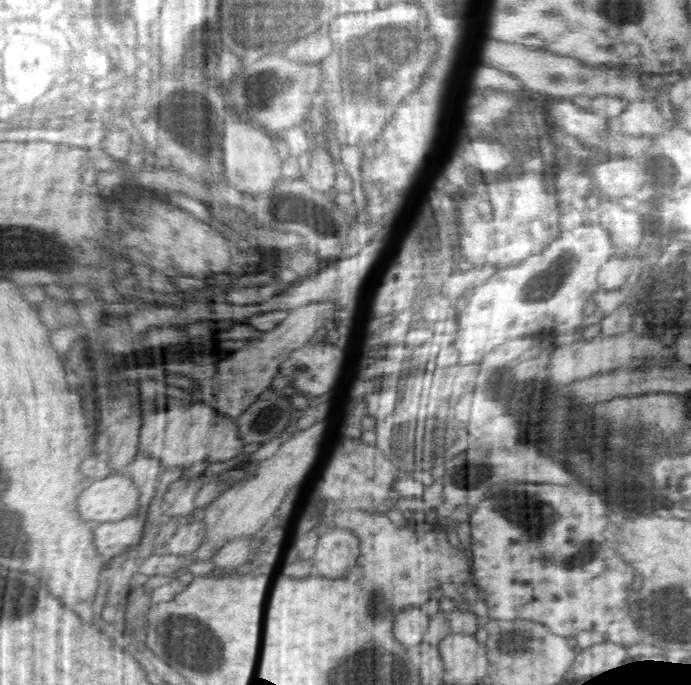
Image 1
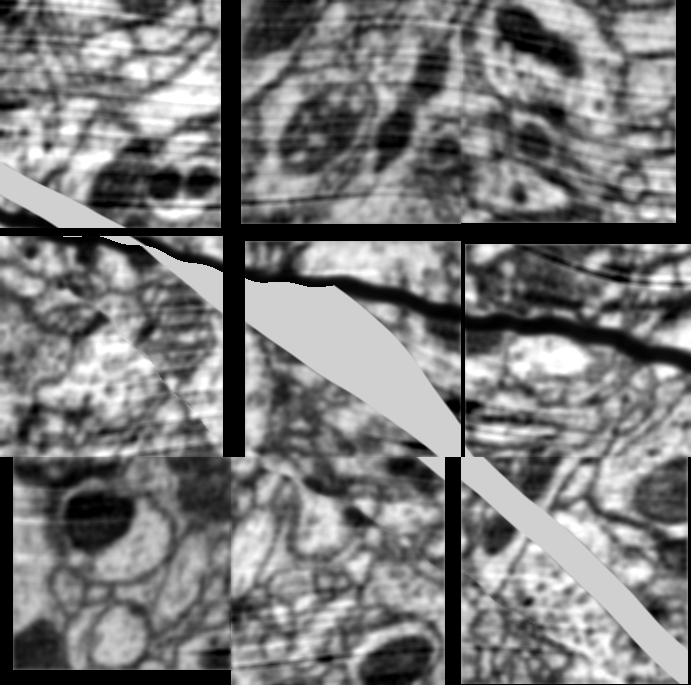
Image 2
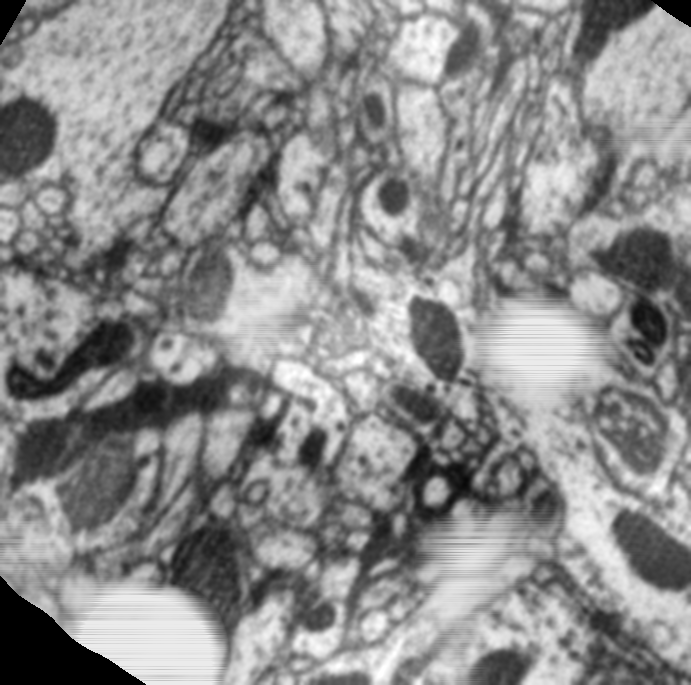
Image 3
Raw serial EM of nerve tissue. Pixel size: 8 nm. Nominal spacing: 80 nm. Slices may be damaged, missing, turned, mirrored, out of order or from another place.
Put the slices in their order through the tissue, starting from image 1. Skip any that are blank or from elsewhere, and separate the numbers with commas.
1, 3, 2

